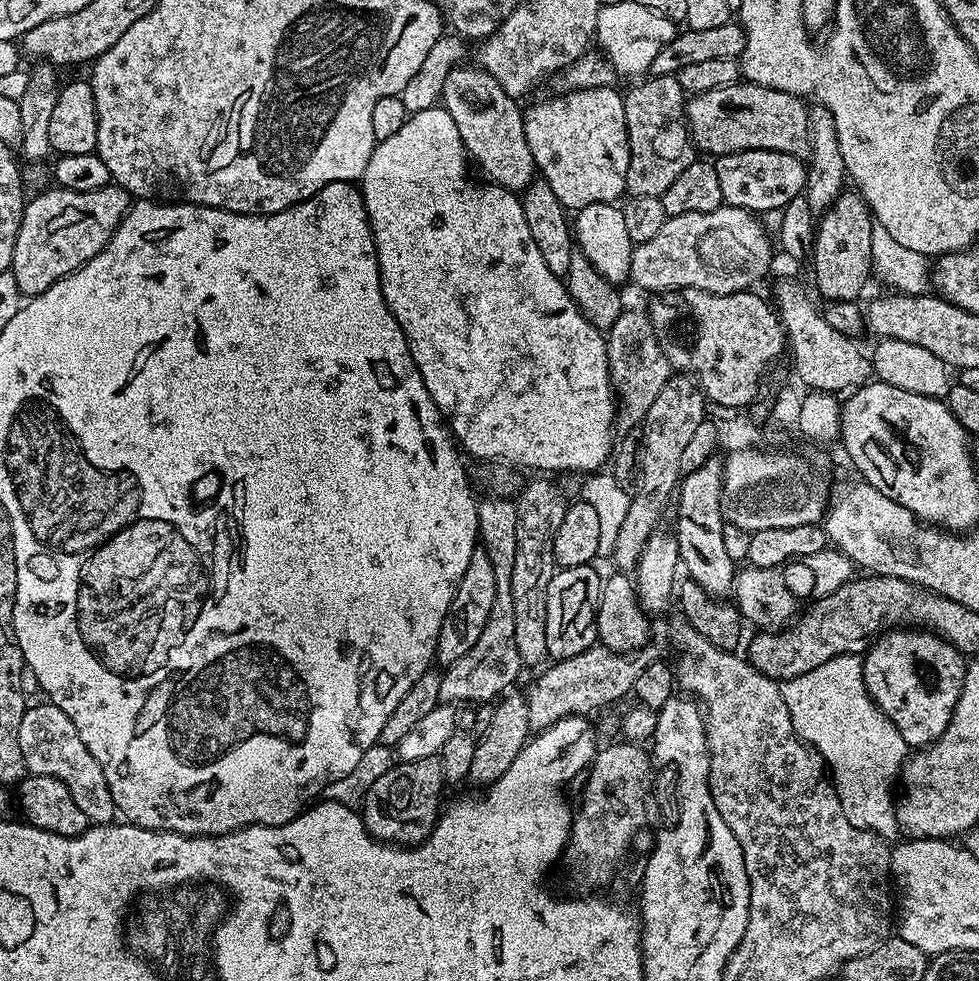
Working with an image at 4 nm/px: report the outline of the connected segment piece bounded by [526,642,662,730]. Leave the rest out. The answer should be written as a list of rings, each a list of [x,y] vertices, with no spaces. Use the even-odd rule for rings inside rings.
[[[649,642],[639,652],[612,652],[603,646],[593,646],[582,654],[574,654],[574,658],[549,663],[543,669],[545,672],[526,688],[529,729],[543,730],[563,716],[587,717],[588,712],[595,708],[604,708],[624,695],[628,696],[633,691],[638,674],[642,674],[648,664],[653,664],[661,656],[659,646]]]

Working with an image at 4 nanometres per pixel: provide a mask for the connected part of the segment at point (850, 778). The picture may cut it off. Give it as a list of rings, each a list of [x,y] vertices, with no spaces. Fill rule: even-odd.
[[[855,653],[835,656],[804,675],[783,681],[780,693],[786,702],[786,710],[790,710],[790,722],[797,736],[815,748],[824,761],[848,821],[856,828],[865,828],[878,836],[891,838],[897,835],[892,779],[901,775],[910,746],[902,734],[898,734],[894,722],[886,719],[879,706],[870,698],[865,686],[863,659]]]

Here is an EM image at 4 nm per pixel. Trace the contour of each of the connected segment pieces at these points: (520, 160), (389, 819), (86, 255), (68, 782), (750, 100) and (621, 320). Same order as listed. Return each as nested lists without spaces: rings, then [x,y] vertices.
[[[479,66],[464,67],[452,68],[445,78],[442,106],[450,118],[454,118],[454,126],[458,126],[465,153],[480,163],[481,170],[488,175],[485,177],[507,192],[523,193],[538,176],[534,154],[530,154],[530,146],[526,146],[524,112],[489,72]]]
[[[439,755],[400,762],[386,770],[365,794],[362,815],[374,840],[397,846],[415,846],[432,835],[440,819],[440,791],[446,788]]]
[[[52,186],[49,192],[33,200],[31,197],[24,205],[10,269],[21,294],[28,298],[42,294],[54,282],[78,271],[110,243],[129,207],[130,194],[119,186],[93,192],[72,192],[69,188]]]
[[[43,703],[33,708],[31,705],[22,718],[22,726],[18,726],[18,746],[22,746],[25,769],[34,776],[58,778],[58,782],[70,790],[70,798],[74,798],[74,803],[93,825],[113,823],[118,813],[106,776],[102,774],[102,766],[94,754],[86,750],[86,742],[82,742],[68,715],[54,703]]]
[[[737,82],[714,90],[697,92],[687,101],[686,123],[691,143],[713,157],[751,148],[785,152],[791,156],[807,157],[808,108],[801,97],[792,92],[774,90],[751,82]]]
[[[625,310],[618,318],[618,322],[614,322],[614,326],[607,329],[606,343],[608,373],[618,401],[614,424],[621,433],[631,432],[643,421],[644,415],[654,403],[654,398],[658,398],[658,393],[662,391],[662,386],[666,386],[668,377],[673,375],[674,369],[665,358],[664,351],[660,349],[647,311]]]

